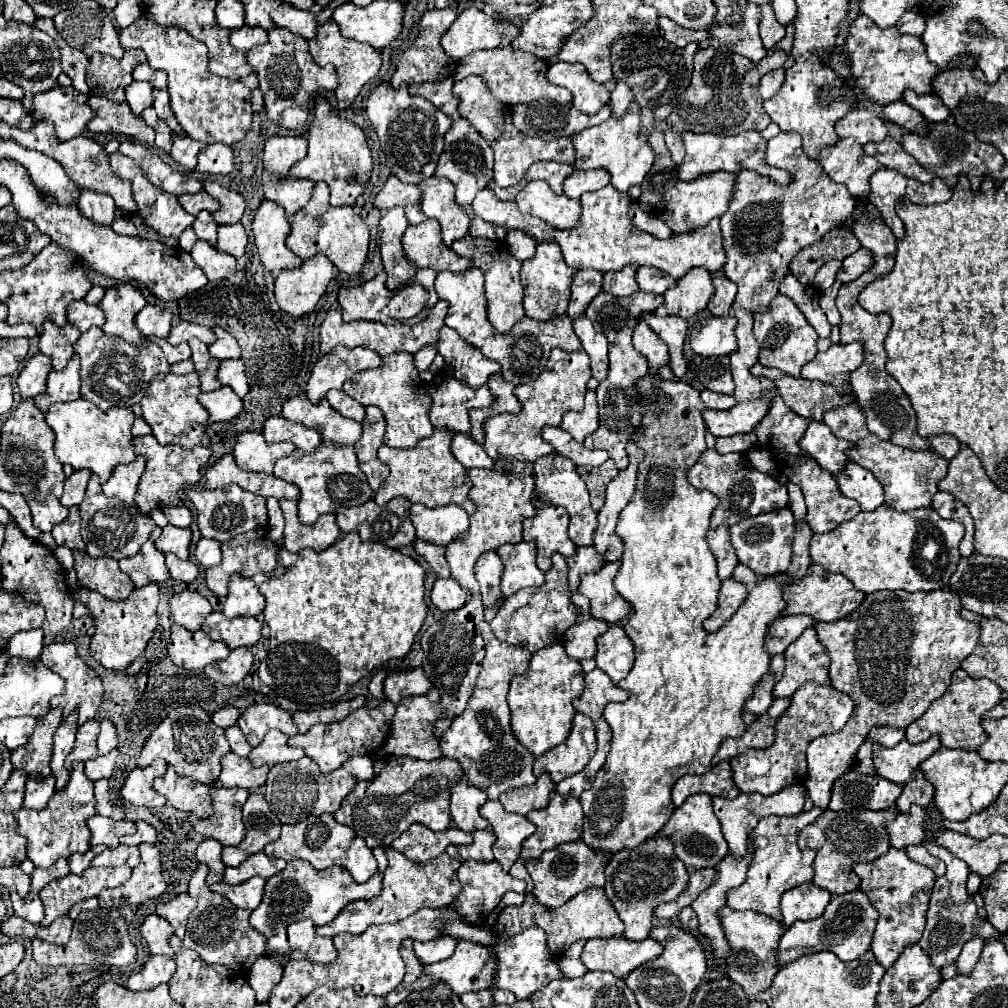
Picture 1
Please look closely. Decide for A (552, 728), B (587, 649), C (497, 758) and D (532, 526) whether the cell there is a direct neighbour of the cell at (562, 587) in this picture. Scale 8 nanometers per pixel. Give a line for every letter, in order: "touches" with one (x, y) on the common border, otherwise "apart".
A: touches (546, 647)
B: touches (569, 628)
C: touches (507, 642)
D: touches (551, 561)

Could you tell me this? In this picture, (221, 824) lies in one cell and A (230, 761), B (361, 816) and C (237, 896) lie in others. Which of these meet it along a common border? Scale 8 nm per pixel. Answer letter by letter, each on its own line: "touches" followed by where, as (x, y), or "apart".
A: touches (233, 787)
B: apart
C: apart

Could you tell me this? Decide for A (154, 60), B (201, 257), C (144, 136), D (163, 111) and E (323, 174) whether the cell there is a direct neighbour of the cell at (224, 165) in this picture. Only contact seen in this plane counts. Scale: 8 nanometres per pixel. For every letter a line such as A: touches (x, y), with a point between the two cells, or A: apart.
A: touches (219, 142)
B: apart
C: apart
D: apart
E: apart

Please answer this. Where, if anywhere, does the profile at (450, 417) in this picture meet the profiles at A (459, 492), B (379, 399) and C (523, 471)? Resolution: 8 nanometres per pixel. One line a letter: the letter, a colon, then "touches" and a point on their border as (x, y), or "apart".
A: touches (444, 429)
B: touches (430, 406)
C: apart

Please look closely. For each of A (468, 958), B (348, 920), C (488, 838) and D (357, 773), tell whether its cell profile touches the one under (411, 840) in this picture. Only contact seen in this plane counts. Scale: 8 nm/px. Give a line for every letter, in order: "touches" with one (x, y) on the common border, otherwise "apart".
A: apart
B: touches (417, 862)
C: touches (459, 844)
D: apart

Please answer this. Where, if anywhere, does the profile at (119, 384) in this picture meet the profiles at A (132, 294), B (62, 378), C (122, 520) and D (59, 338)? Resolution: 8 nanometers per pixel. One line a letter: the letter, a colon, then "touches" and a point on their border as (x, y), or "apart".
A: touches (122, 338)
B: touches (79, 373)
C: apart
D: touches (75, 343)

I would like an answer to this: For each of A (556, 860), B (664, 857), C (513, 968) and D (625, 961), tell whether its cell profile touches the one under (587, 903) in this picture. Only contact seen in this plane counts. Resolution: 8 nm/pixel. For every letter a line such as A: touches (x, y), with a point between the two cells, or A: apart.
A: touches (565, 901)
B: touches (615, 911)
C: touches (528, 928)
D: touches (603, 937)

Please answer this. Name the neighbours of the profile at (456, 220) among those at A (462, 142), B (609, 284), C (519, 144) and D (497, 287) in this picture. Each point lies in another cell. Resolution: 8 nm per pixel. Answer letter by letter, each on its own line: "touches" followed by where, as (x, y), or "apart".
A: touches (454, 190)
B: apart
C: apart
D: touches (457, 239)

